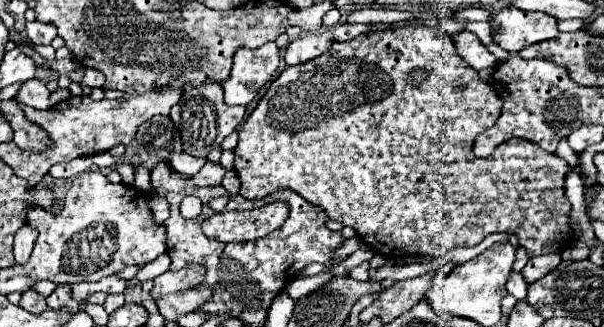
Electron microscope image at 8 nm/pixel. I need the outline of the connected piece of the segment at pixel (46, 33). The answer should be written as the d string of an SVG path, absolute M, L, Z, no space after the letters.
M41 21L27 23L25 31L27 31L27 39L35 45L49 45L57 35L57 29L51 23L41 23Z

